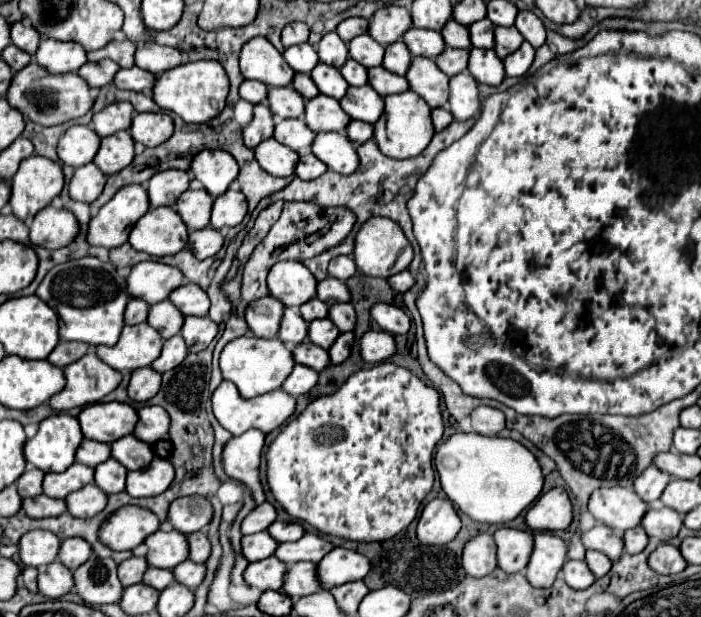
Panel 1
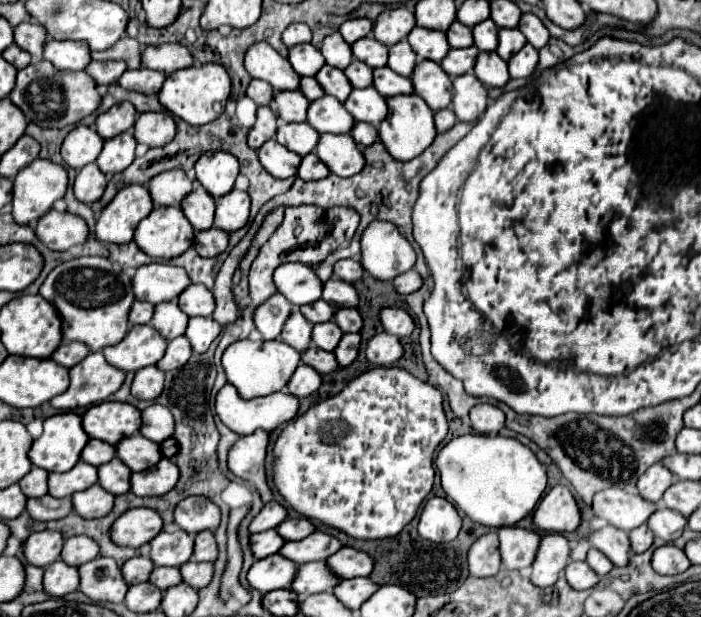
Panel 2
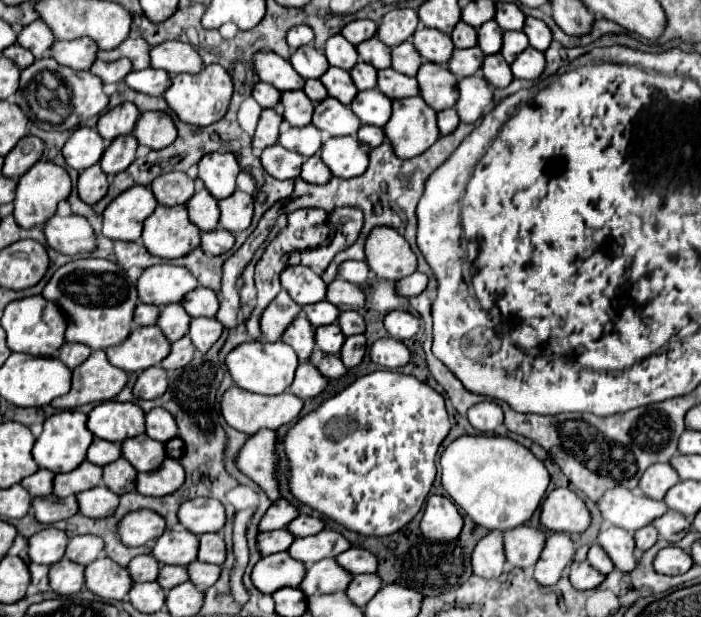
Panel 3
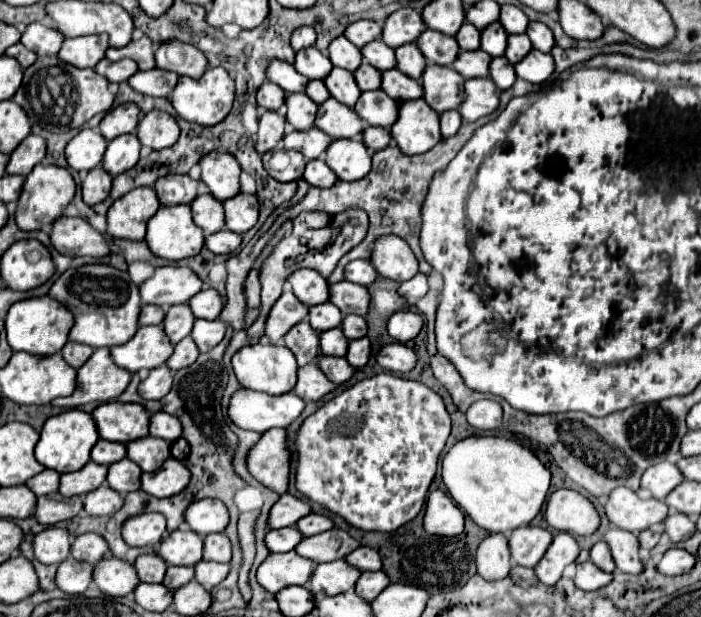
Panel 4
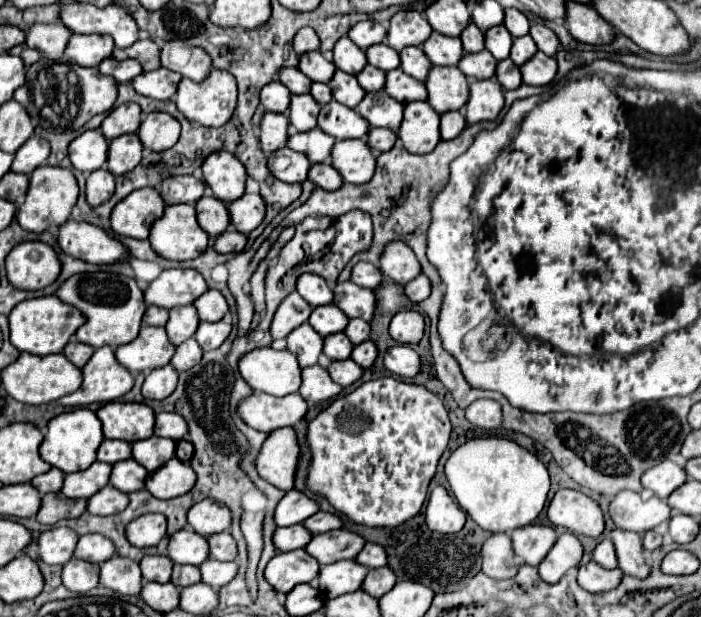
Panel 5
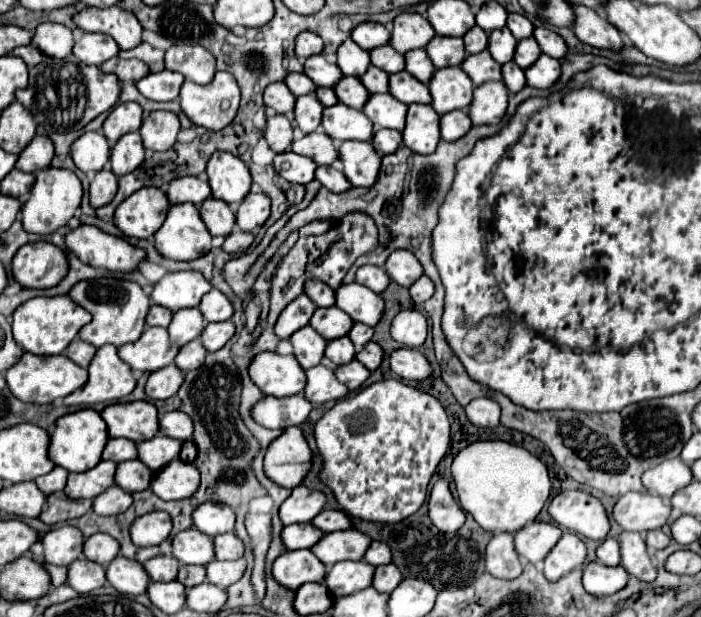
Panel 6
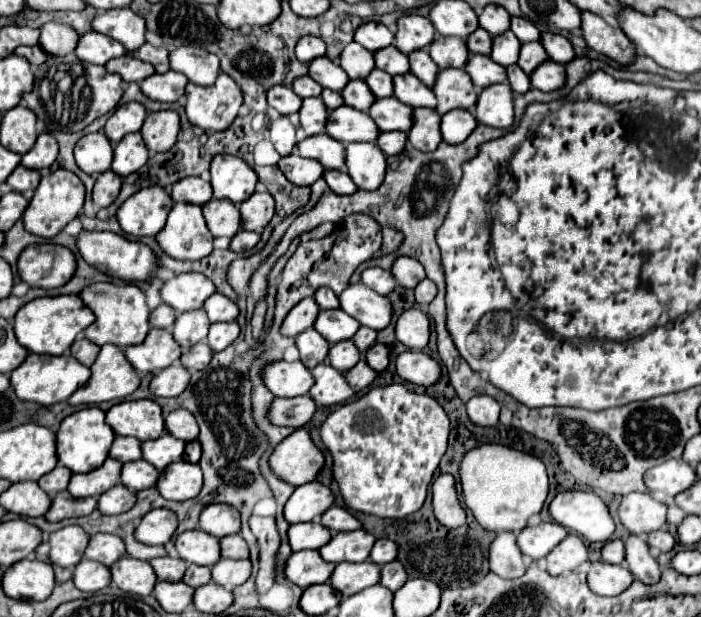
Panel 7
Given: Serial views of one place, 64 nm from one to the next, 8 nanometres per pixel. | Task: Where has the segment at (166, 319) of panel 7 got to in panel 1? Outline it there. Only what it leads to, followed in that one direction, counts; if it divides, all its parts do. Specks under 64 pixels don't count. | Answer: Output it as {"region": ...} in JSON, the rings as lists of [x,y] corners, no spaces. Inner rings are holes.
{"region":[[[132,298],[132,300],[128,302],[128,308],[126,308],[126,324],[134,326],[134,324],[146,322],[148,310],[150,310],[150,306],[148,306],[144,300],[134,300],[134,298]]]}

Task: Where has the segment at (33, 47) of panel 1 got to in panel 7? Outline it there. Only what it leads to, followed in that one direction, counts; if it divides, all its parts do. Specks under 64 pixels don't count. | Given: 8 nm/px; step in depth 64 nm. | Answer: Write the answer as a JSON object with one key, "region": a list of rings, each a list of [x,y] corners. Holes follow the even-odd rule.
{"region":[[[48,22],[40,28],[40,46],[52,56],[66,56],[78,46],[80,34],[66,24]]]}

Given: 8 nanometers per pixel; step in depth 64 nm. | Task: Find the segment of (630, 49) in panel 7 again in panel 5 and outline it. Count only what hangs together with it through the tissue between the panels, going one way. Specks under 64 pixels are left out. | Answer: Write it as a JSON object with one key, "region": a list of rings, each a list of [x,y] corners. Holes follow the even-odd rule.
{"region":[[[566,4],[566,28],[568,32],[586,44],[610,44],[616,38],[614,28],[588,4]]]}

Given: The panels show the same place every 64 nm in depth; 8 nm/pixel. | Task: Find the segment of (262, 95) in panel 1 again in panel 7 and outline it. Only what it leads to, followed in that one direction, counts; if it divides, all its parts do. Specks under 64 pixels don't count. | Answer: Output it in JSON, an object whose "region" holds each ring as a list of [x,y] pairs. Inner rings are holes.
{"region":[[[276,86],[268,92],[268,106],[274,108],[278,114],[288,116],[298,112],[298,108],[302,106],[302,98],[288,86]]]}

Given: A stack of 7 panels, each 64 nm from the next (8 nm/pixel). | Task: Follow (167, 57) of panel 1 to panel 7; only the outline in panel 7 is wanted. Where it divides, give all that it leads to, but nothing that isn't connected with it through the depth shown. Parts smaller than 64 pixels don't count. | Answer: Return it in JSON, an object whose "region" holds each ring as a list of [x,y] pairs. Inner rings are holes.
{"region":[[[182,46],[170,52],[170,68],[186,74],[192,84],[212,86],[220,74],[220,58],[202,48]]]}

